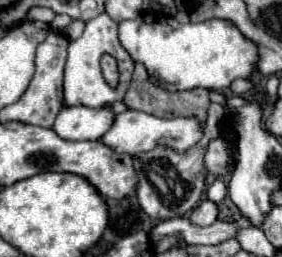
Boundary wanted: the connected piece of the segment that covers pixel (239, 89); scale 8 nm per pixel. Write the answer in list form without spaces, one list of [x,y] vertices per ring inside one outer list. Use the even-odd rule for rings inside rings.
[[[237,78],[231,86],[229,86],[229,90],[235,94],[235,96],[243,96],[243,94],[247,94],[247,92],[251,92],[255,86],[251,84],[251,82],[247,82],[247,80],[243,80],[243,78]]]

